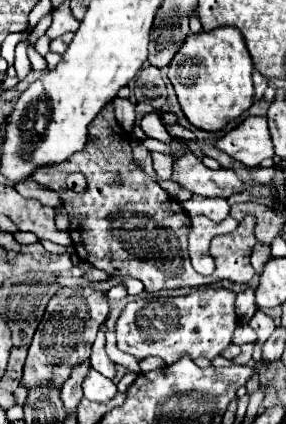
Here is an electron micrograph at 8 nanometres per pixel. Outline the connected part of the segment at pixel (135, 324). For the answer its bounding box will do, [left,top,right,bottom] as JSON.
[115,287,239,367]

